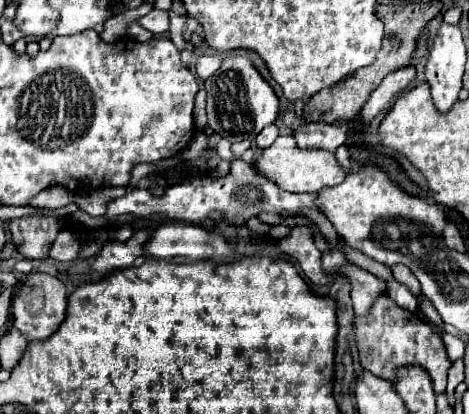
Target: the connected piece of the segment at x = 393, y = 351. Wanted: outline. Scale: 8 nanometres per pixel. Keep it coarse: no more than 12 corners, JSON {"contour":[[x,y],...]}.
{"contour":[[381,294],[355,316],[365,370],[389,382],[427,370],[435,394],[451,366],[441,334]]}

